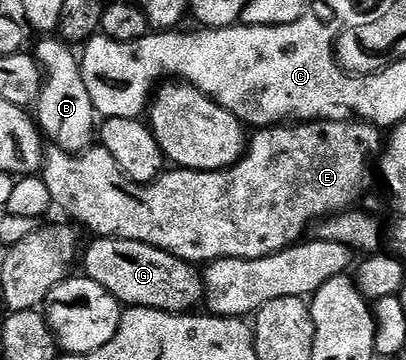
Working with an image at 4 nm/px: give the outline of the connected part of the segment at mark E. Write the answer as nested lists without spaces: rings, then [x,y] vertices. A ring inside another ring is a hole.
[[[347,118],[344,120],[312,120],[309,122],[283,122],[275,124],[269,128],[259,128],[249,137],[248,147],[245,156],[237,160],[231,168],[222,168],[218,172],[197,172],[191,168],[175,167],[173,170],[163,171],[158,179],[151,184],[137,184],[132,178],[128,178],[120,170],[120,162],[108,154],[108,150],[101,146],[91,146],[84,152],[71,154],[61,150],[50,150],[46,153],[46,162],[40,173],[42,180],[48,186],[50,199],[55,205],[58,204],[71,216],[71,221],[80,220],[87,224],[92,231],[98,232],[102,238],[117,238],[119,240],[135,240],[156,246],[160,250],[170,252],[174,256],[179,256],[182,260],[189,260],[195,266],[205,265],[211,260],[220,258],[264,258],[276,254],[280,250],[290,248],[299,243],[307,235],[306,227],[334,213],[351,207],[350,204],[362,192],[362,187],[366,184],[366,175],[370,172],[370,163],[375,163],[376,157],[383,151],[384,136],[373,124],[368,124],[364,120],[357,118]]]

